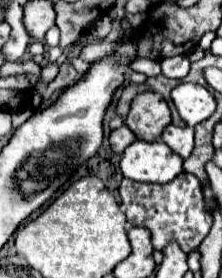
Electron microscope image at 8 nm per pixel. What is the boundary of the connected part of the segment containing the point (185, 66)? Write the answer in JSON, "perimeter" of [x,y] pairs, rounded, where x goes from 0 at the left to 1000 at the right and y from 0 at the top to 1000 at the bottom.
{"perimeter":[[[784,201],[784,209],[721,216],[721,237],[730,237],[739,273],[820,288],[856,252],[856,216],[847,216],[847,201]]]}

